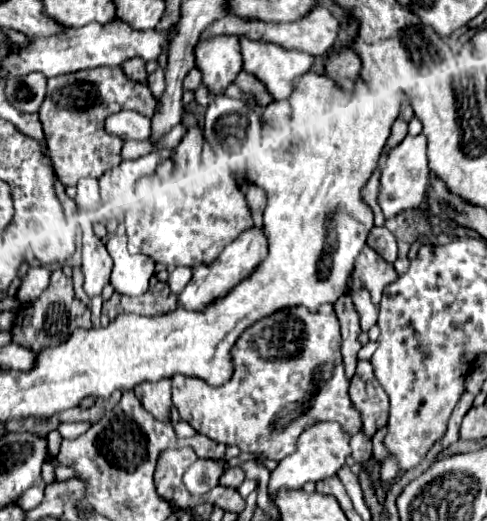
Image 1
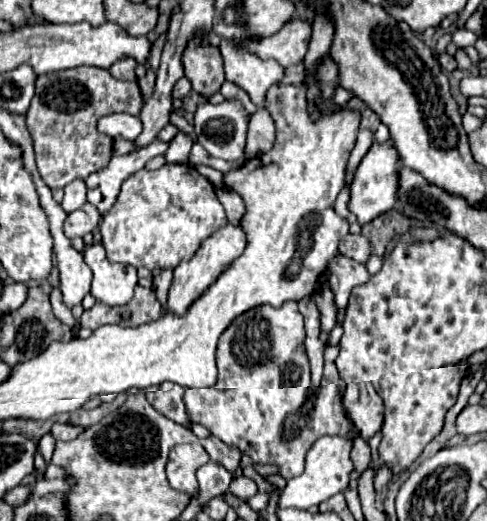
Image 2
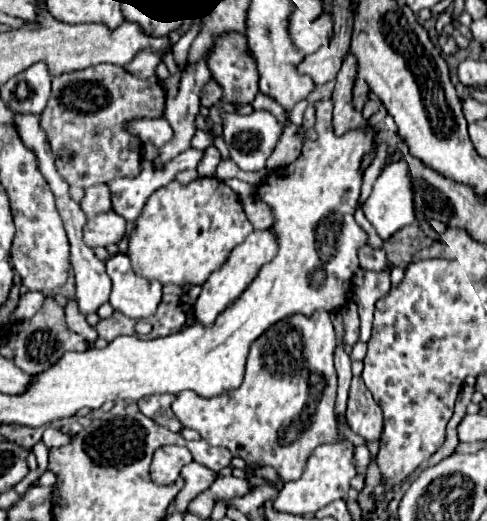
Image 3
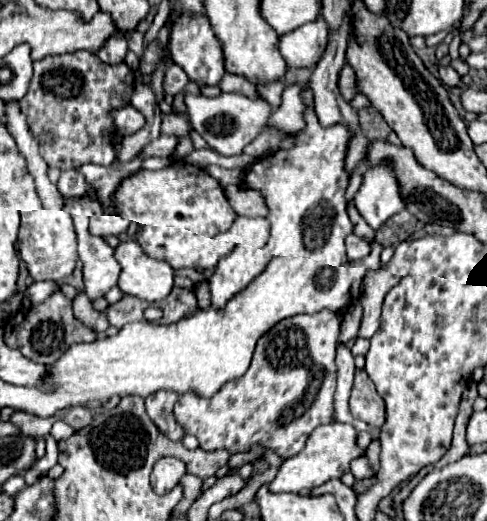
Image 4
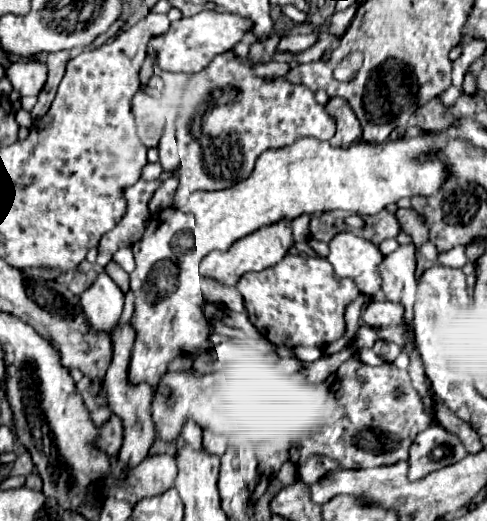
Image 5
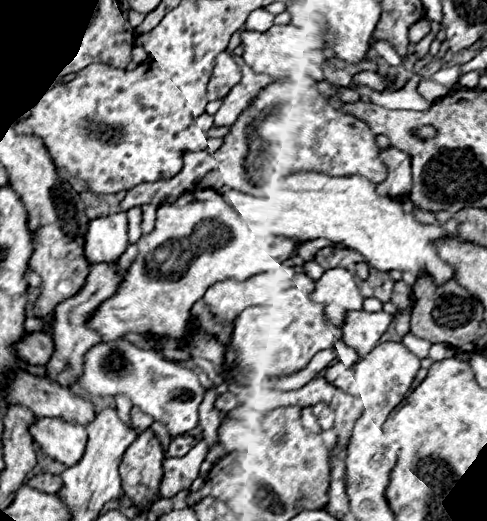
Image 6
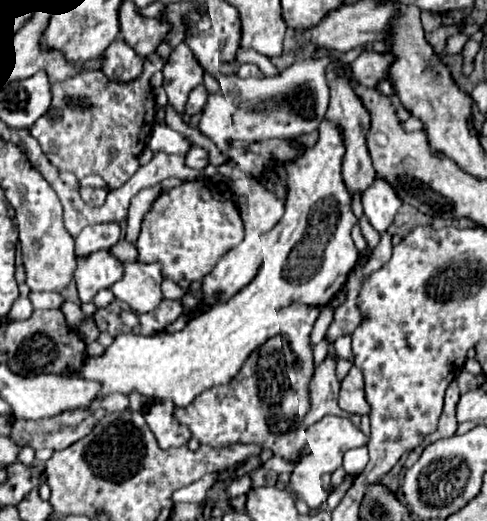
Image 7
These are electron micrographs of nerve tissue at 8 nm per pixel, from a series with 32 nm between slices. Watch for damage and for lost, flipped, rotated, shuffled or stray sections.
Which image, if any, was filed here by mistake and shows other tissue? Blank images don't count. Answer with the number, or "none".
none

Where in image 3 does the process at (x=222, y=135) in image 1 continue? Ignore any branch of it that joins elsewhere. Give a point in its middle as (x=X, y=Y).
(x=251, y=139)

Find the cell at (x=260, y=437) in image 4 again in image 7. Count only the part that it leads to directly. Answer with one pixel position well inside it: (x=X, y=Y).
(x=271, y=403)

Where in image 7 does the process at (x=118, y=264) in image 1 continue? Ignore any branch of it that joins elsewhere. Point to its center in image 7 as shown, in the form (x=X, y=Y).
(x=141, y=288)

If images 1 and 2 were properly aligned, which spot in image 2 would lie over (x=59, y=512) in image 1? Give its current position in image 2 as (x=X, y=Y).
(x=52, y=509)

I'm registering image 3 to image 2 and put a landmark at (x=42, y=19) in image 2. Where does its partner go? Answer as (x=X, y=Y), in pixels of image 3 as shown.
(x=58, y=18)

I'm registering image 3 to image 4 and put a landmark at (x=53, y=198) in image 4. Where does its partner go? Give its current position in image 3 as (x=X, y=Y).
(x=75, y=214)

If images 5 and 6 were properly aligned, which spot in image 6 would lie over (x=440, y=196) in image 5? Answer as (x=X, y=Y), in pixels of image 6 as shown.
(x=441, y=294)

